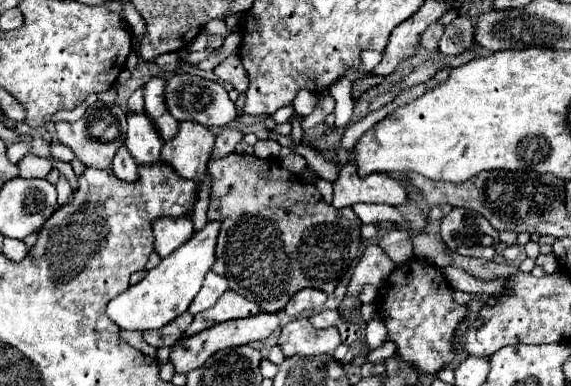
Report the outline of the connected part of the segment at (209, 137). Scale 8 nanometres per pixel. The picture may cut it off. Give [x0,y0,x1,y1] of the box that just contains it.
[161,123,215,181]

